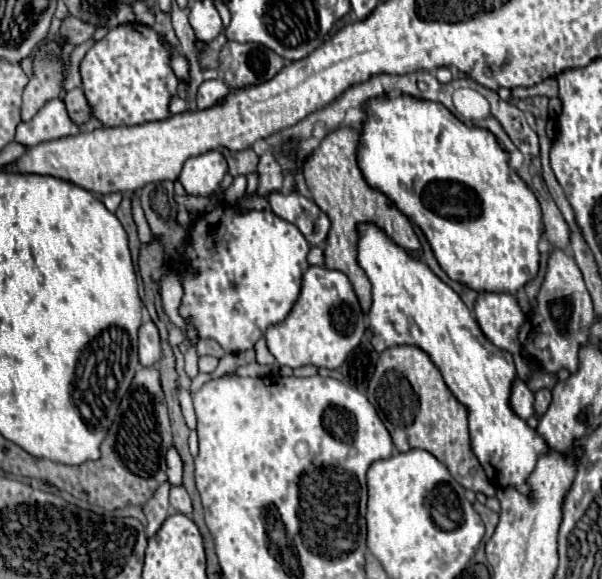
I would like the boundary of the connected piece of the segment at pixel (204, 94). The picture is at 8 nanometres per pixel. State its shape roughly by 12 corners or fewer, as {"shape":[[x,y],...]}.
{"shape":[[222,79],[204,81],[198,89],[198,109],[210,109],[226,99],[230,89]]}

